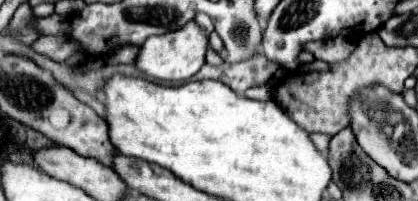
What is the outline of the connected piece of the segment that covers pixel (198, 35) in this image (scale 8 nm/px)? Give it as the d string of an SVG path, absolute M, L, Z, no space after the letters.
M192 20L186 26L182 26L180 30L162 34L160 38L148 38L148 42L144 42L144 46L140 48L136 66L156 78L156 80L168 80L168 82L180 82L180 80L188 80L190 76L194 76L202 66L204 66L204 56L208 50L208 36L204 34L204 30Z

